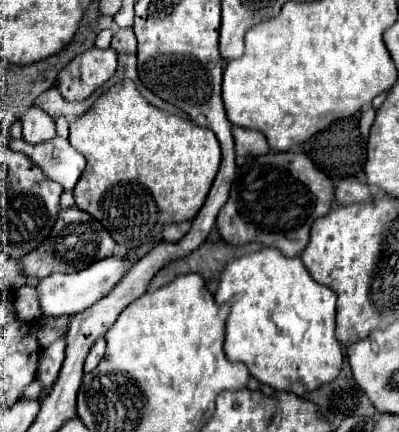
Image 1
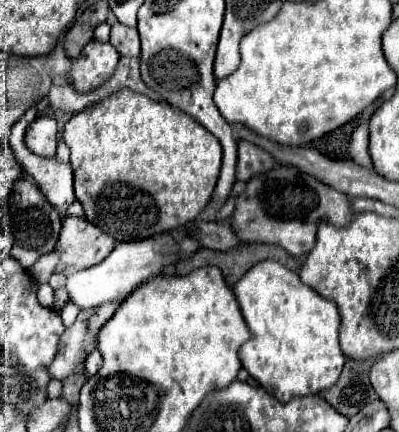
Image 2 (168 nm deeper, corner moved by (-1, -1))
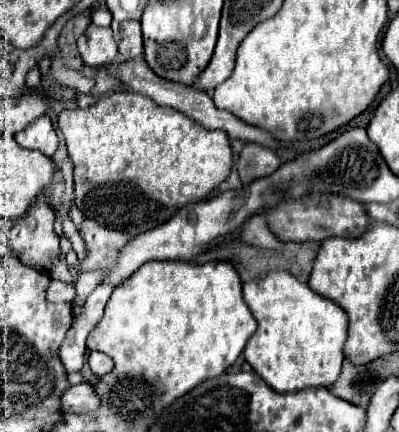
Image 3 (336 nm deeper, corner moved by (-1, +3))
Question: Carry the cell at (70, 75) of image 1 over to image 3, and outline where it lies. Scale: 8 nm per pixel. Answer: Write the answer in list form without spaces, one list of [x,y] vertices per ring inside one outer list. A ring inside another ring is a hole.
[[[90,24],[86,32],[78,38],[78,50],[84,64],[88,66],[108,66],[118,56],[112,30],[100,28],[96,24]]]

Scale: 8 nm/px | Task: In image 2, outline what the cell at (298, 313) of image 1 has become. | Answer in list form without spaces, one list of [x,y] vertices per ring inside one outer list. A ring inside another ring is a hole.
[[[276,260],[254,264],[232,292],[250,330],[250,338],[240,346],[238,356],[248,374],[258,380],[280,402],[294,396],[318,394],[334,386],[344,366],[338,346],[340,316],[336,304],[306,286],[300,276]]]

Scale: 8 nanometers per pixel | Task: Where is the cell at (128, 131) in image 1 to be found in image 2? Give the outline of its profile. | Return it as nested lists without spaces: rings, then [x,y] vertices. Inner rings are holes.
[[[122,88],[122,90],[116,90],[114,94],[110,94],[108,98],[100,100],[98,104],[94,104],[92,108],[88,110],[82,110],[78,114],[74,114],[66,126],[64,126],[64,132],[62,132],[66,144],[70,146],[70,164],[74,168],[74,190],[76,190],[76,200],[80,200],[82,208],[84,208],[84,216],[100,226],[100,230],[104,230],[106,234],[110,234],[116,242],[134,242],[134,240],[144,240],[144,238],[152,238],[156,234],[162,234],[162,232],[170,232],[170,230],[176,230],[180,226],[186,226],[188,222],[192,222],[204,208],[206,204],[210,202],[212,198],[212,190],[216,186],[216,180],[218,180],[218,172],[220,172],[220,162],[222,162],[222,148],[220,148],[220,142],[218,138],[208,132],[204,126],[200,126],[196,120],[188,118],[188,114],[172,108],[170,104],[166,102],[154,102],[150,100],[148,96],[144,94],[138,94],[130,88]]]

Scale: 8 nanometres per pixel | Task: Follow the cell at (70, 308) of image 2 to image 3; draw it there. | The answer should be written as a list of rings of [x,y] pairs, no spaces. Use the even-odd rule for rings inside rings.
[[[96,270],[96,272],[84,272],[80,274],[78,282],[76,282],[76,296],[80,296],[82,300],[86,300],[90,296],[90,292],[102,282],[102,272]]]

